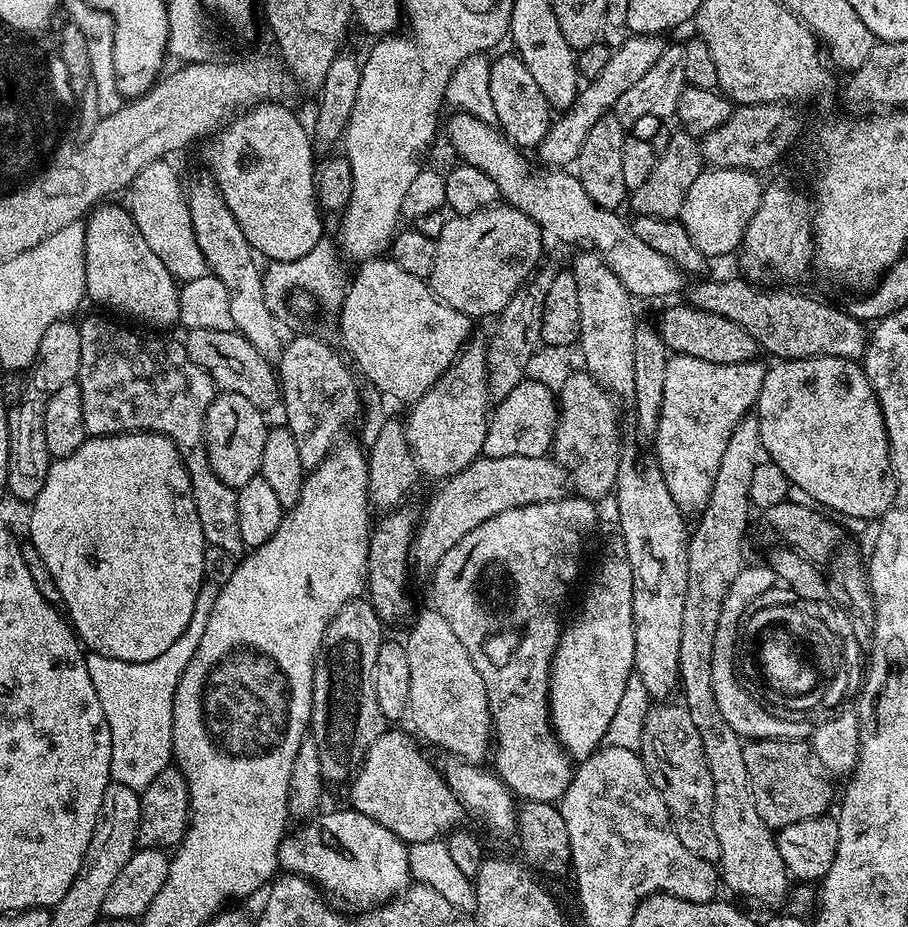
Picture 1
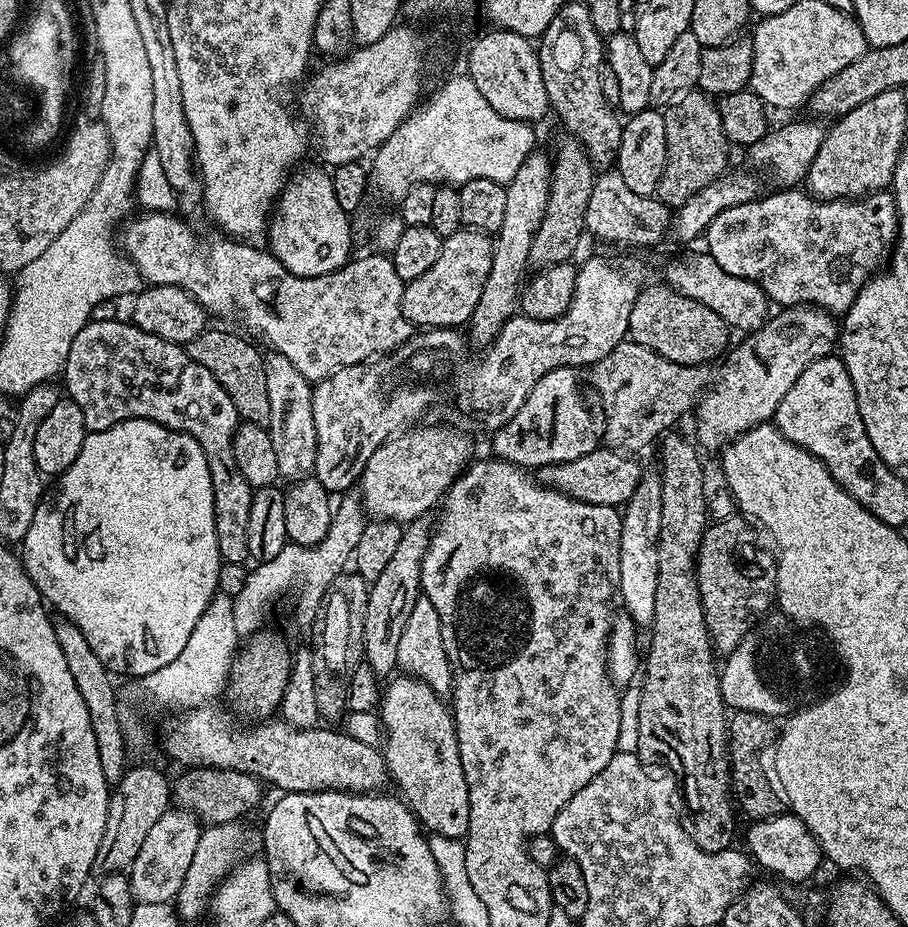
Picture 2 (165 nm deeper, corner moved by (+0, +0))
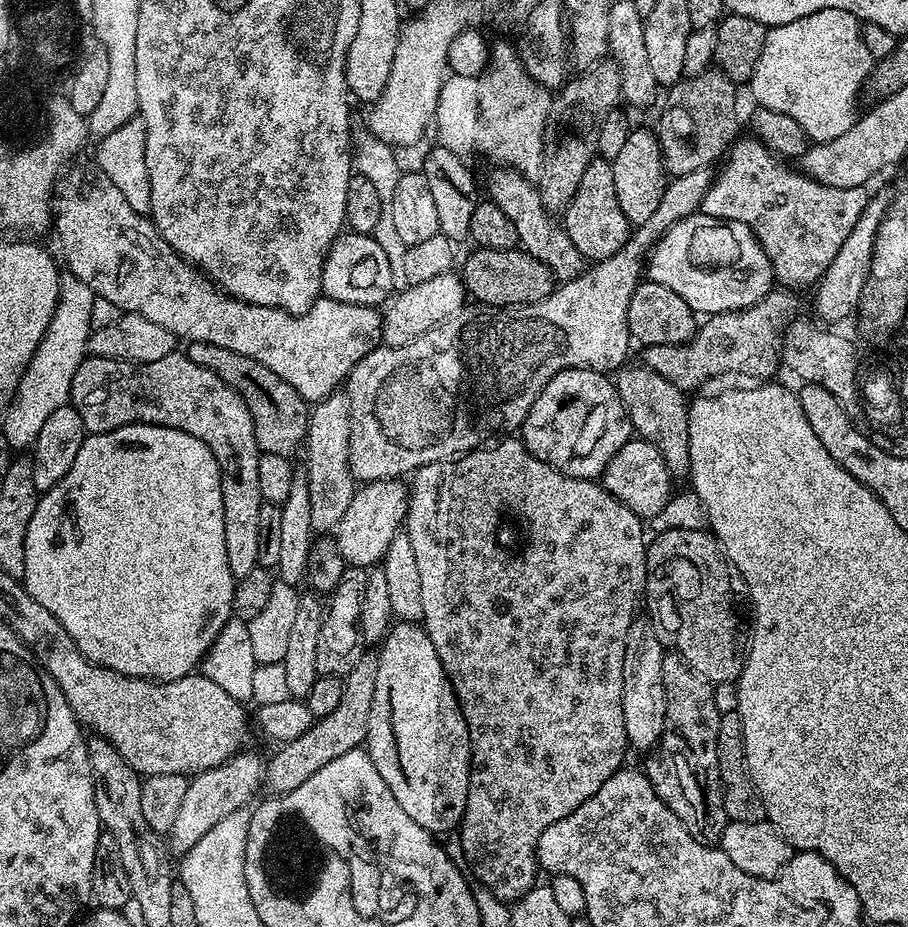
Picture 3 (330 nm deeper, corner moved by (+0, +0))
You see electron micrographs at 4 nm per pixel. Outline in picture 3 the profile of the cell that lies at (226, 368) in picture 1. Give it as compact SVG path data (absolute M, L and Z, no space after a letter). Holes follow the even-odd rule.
M191 342L187 345L186 354L190 362L198 362L206 370L218 374L226 386L233 388L246 402L246 410L250 410L250 418L254 422L254 438L261 452L293 455L296 447L305 443L308 435L309 401L303 400L290 386L290 382L282 382L274 370L262 366L254 358L246 358L246 354L237 354L234 350L226 350L226 346L210 346L210 342Z

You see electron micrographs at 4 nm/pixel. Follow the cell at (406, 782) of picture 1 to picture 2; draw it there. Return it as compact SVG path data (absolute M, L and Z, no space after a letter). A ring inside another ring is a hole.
M205 706L202 708L191 708L188 712L179 714L172 714L167 717L168 721L164 724L164 752L176 764L184 764L185 769L189 768L225 768L226 770L234 770L242 774L250 774L255 776L257 780L263 782L265 785L273 784L276 788L281 788L281 793L287 794L289 792L374 792L379 793L380 788L385 783L389 783L390 777L388 774L388 767L384 764L383 751L377 746L366 745L365 742L360 742L354 738L345 735L343 731L335 732L335 727L332 726L317 726L315 728L291 728L286 720L279 718L268 718L263 722L252 722L247 726L249 728L236 728L237 721L235 719L228 720L229 713L223 707L212 708L216 706Z

